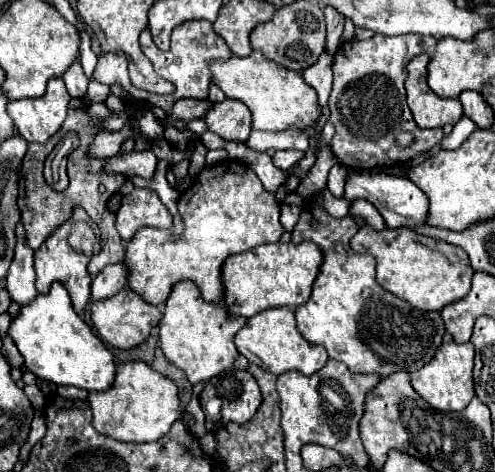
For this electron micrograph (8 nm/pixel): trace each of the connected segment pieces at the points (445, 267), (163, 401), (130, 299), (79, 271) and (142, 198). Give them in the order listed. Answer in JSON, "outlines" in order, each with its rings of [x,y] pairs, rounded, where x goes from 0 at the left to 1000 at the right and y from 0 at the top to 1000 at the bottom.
{"outlines":[[[[733,481],[709,506],[709,528],[721,532],[721,536],[745,536],[745,540],[758,544],[758,553],[762,553],[762,600],[774,612],[790,617],[794,625],[802,625],[806,633],[822,638],[838,655],[851,655],[851,659],[891,659],[899,646],[919,642],[919,638],[935,633],[947,621],[956,570],[947,561],[943,536],[931,523],[907,519],[899,511],[875,511],[875,506],[863,506],[863,502],[855,502],[855,511],[859,515],[846,511],[842,494],[834,494],[830,485],[818,485],[818,481],[774,485],[774,489],[758,489],[749,481]]],[[[289,765],[248,769],[236,778],[236,799],[224,824],[204,833],[180,833],[188,867],[188,900],[200,917],[236,934],[293,939],[325,930],[341,917],[345,900],[370,879],[358,816],[293,773]]],[[[253,608],[244,612],[236,625],[228,629],[216,629],[216,633],[204,633],[204,638],[188,638],[184,646],[184,676],[188,676],[188,689],[200,706],[200,714],[228,731],[228,735],[240,735],[240,739],[265,739],[281,727],[289,727],[305,697],[325,680],[329,663],[321,659],[321,650],[289,638],[269,612]]],[[[152,443],[147,447],[147,464],[139,464],[139,472],[123,477],[123,485],[111,485],[107,498],[99,498],[99,506],[91,511],[91,519],[83,519],[83,528],[71,532],[71,578],[75,578],[75,595],[71,595],[71,608],[79,621],[95,621],[103,600],[119,595],[135,617],[139,617],[139,629],[143,629],[143,642],[152,650],[152,659],[160,667],[168,667],[168,655],[176,650],[180,642],[180,608],[184,608],[184,587],[176,578],[176,557],[180,557],[180,544],[176,540],[164,540],[164,536],[152,536],[143,523],[139,523],[139,485],[143,485],[143,472],[152,468],[180,468],[180,456],[168,447],[168,443]]],[[[273,396],[269,409],[253,413],[244,426],[236,447],[236,489],[248,511],[265,511],[285,481],[345,485],[349,464],[313,405]]]]}

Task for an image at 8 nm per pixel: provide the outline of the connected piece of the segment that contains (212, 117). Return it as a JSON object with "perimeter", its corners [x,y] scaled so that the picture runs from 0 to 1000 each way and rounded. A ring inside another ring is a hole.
{"perimeter":[[[455,210],[430,222],[430,231],[414,244],[414,261],[422,278],[442,290],[495,303],[507,282],[507,235],[487,214]]]}

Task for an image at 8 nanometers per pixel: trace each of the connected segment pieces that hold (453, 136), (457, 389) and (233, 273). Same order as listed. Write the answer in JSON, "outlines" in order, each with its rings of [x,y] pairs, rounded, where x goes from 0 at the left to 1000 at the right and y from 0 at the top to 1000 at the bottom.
{"outlines":[[[[935,244],[935,252],[927,252],[927,261],[919,261],[911,282],[891,299],[891,316],[923,316],[960,273],[964,269],[956,265],[956,256]]],[[[895,727],[883,739],[875,765],[851,778],[830,794],[834,824],[875,862],[887,871],[935,871],[947,850],[960,841],[956,828],[956,756],[960,739],[956,727]]],[[[632,511],[539,515],[487,540],[467,540],[451,557],[455,646],[467,667],[511,672],[547,650],[604,650],[628,629],[628,604],[648,570],[653,536]]]]}

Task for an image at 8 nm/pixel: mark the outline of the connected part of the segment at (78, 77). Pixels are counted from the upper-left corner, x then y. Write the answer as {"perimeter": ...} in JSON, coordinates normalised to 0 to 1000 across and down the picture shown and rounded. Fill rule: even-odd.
{"perimeter":[[[152,129],[127,159],[127,172],[135,180],[135,193],[143,206],[160,206],[168,210],[172,197],[176,197],[176,163],[168,159],[168,146],[164,146],[164,133]]]}

